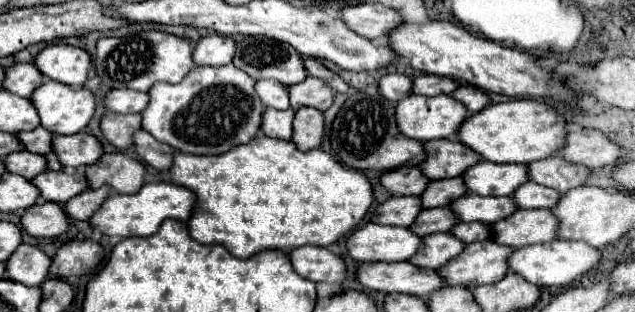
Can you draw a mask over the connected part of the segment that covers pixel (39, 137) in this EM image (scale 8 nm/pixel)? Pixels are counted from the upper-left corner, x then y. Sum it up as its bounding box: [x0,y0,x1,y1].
[18,127,52,155]

